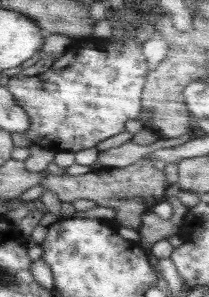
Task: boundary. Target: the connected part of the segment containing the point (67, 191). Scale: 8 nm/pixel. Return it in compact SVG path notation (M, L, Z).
M140 159L125 167L102 168L101 170L90 171L78 176L64 173L60 176L48 173L42 178L40 185L44 189L54 192L61 202L74 202L80 198L94 200L100 206L114 208L116 216L113 219L115 226L125 226L140 232L140 221L142 215L152 211L152 206L158 201L165 200L165 191L168 188L166 176L163 171L154 167L152 160Z

